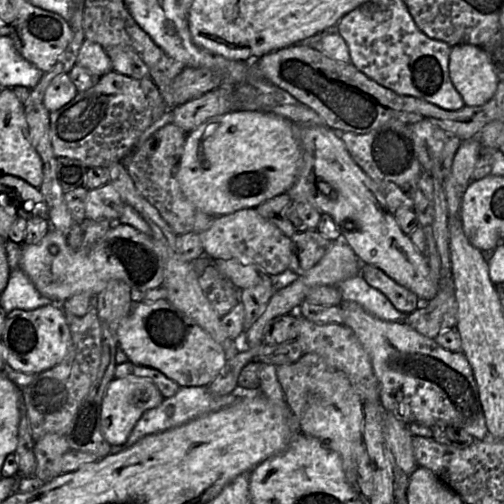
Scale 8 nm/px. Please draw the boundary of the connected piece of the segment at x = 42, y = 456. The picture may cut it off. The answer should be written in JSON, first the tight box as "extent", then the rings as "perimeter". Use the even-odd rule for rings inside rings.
{"extent":[33,433,69,484],"perimeter":[[[48,433],[34,443],[36,470],[33,475],[42,484],[61,473],[61,458],[69,448],[66,436]]]}

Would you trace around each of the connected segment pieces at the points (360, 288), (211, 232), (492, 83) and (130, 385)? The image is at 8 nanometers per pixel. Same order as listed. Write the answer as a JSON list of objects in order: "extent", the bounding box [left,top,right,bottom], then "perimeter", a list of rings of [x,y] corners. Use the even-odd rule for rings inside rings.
[{"extent":[336,275,406,322],"perimeter":[[[360,275],[339,282],[336,287],[343,300],[358,303],[375,317],[392,322],[403,322],[406,313],[397,310],[379,290],[371,287]]]},{"extent":[199,208,291,276],"perimeter":[[[246,208],[224,216],[216,216],[211,226],[199,233],[205,254],[212,260],[238,259],[259,266],[269,276],[289,269],[291,240],[255,208]]]},{"extent":[448,44,500,107],"perimeter":[[[471,44],[451,48],[448,70],[452,84],[469,107],[487,103],[500,82],[484,49]]]},{"extent":[101,377,164,446],"perimeter":[[[137,377],[114,378],[102,401],[101,430],[110,446],[125,444],[137,421],[148,410],[159,406],[164,397],[149,379]]]}]

